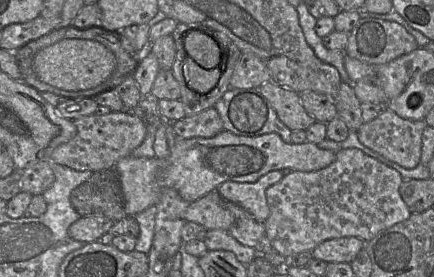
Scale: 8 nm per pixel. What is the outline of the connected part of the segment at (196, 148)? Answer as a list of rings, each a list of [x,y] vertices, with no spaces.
[[[223,130],[211,138],[177,138],[166,158],[135,157],[132,154],[120,159],[114,166],[117,172],[128,217],[135,217],[158,203],[164,189],[173,188],[187,202],[193,202],[227,181],[255,182],[275,170],[318,171],[336,159],[336,151],[321,149],[317,144],[285,142],[278,134],[241,136]]]

